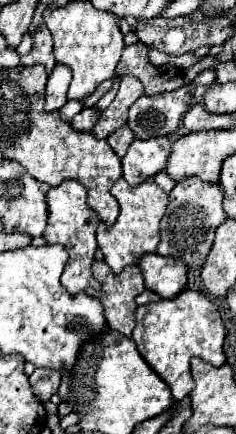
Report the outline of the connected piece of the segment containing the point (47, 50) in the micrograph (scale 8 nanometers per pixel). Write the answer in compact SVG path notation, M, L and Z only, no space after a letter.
M40 26L40 30L36 30L36 34L32 34L32 40L34 40L34 48L28 56L20 58L20 64L22 66L42 64L46 68L46 74L52 74L56 60L54 60L54 54L52 54L52 36L50 36L48 28Z

